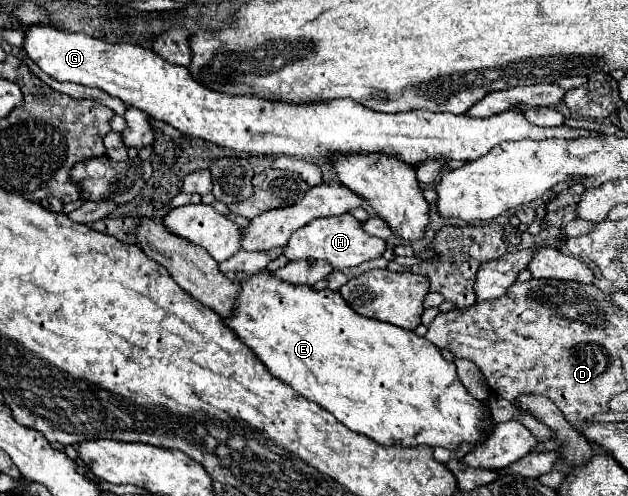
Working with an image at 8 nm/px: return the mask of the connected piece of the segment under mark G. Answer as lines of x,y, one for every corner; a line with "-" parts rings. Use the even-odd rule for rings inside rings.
34,24
24,28
26,40
24,40
24,52
40,66
42,72
52,76
58,82
76,82
84,86
102,88
114,98
120,98
124,104
134,106
148,116
156,120
164,120
178,128
184,134
192,134
194,138
202,138
208,142
214,142
218,146
226,146
232,150
248,152
248,154
262,154
262,156
298,156
298,158
332,158
338,154
386,154
396,156
398,160
416,166
430,158
446,158
446,160
462,160
470,162
484,154
488,154
490,148
498,146
506,140
542,140
542,138
586,138
586,136
598,136
600,132
588,130
588,128
570,128
570,126
554,126
554,128
542,128
536,124
530,124
524,114
518,110
494,114
488,118
468,118
468,116
456,116
450,112
430,112
430,110
410,110
400,114
382,114
374,112
370,108
364,108
362,104
354,102
352,98
340,98
340,100
328,100
328,102
308,102
308,104
290,104
290,102
272,102
264,100
252,94
242,96
230,96
220,94
204,88
202,84
194,82
186,66
170,64
158,54
154,54
150,48
142,48
138,44
124,44
124,42
104,42
96,40
92,36
80,34
80,32
64,32
48,24

